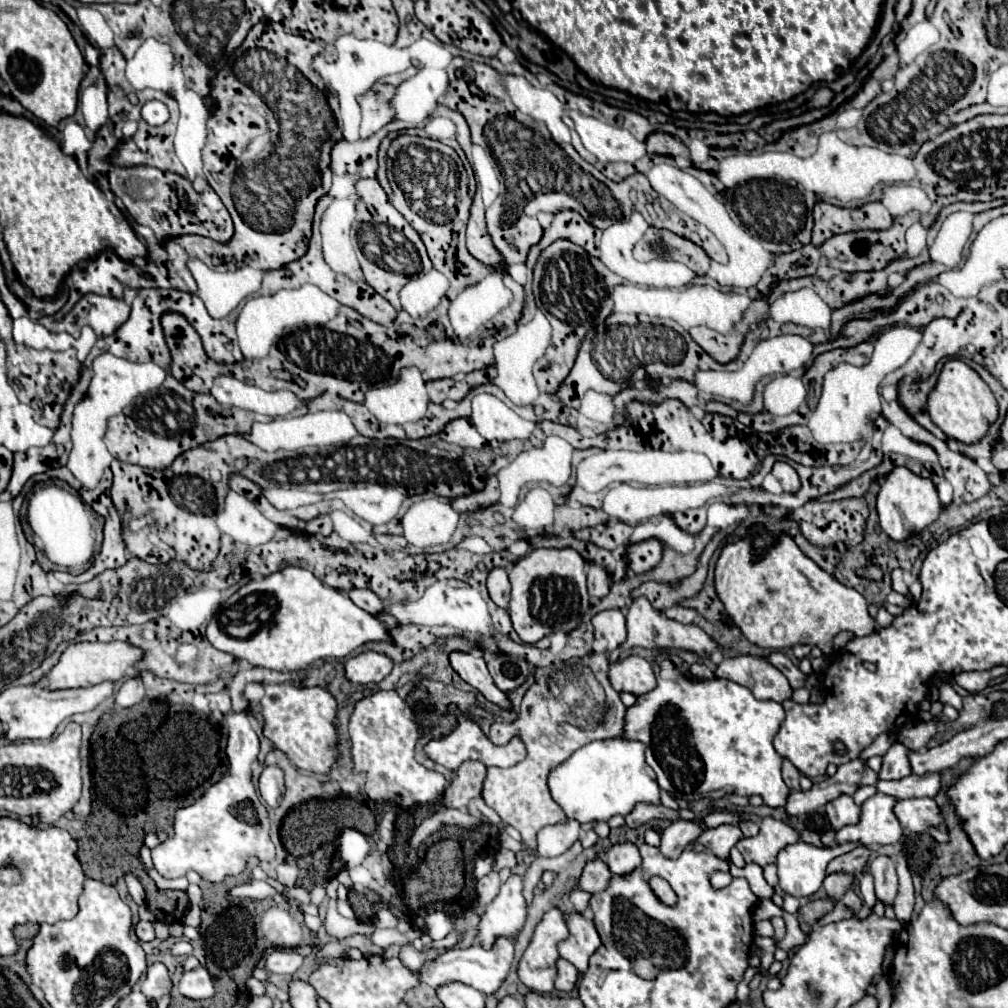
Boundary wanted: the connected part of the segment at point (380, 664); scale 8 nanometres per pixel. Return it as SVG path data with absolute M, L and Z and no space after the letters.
M365 650L345 662L347 678L359 684L381 682L391 672L391 668L393 668L393 660L375 650Z

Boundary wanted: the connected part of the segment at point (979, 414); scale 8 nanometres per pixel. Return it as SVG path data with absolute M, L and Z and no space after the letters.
M951 358L945 362L935 388L929 392L925 410L947 436L973 444L985 436L989 424L997 418L997 400L985 380L971 366L959 358Z

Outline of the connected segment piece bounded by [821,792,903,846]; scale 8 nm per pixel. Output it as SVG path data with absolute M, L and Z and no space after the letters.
M877 792L873 798L865 800L861 806L861 818L857 824L843 826L843 830L821 832L821 842L825 846L841 846L847 842L871 844L895 844L903 828L893 814L895 798Z

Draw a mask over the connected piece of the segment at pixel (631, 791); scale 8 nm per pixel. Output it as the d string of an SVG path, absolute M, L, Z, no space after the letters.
M621 738L595 740L579 748L571 758L567 758L567 762L561 762L551 770L549 790L567 818L573 818L581 824L609 820L615 814L625 816L639 802L659 804L661 792L655 772L645 762L643 742Z

